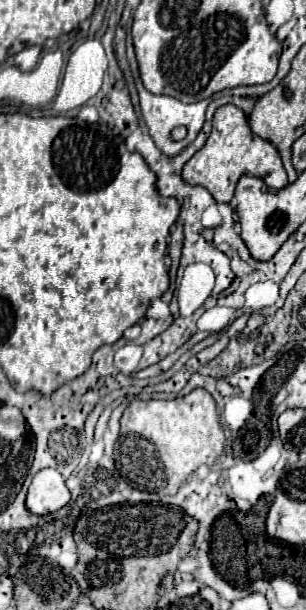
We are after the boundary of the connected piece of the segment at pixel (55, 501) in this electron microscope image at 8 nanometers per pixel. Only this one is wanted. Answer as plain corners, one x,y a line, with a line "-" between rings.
44,468
34,476
26,496
26,508
32,514
44,516
60,510
68,502
70,502
70,492
58,470

